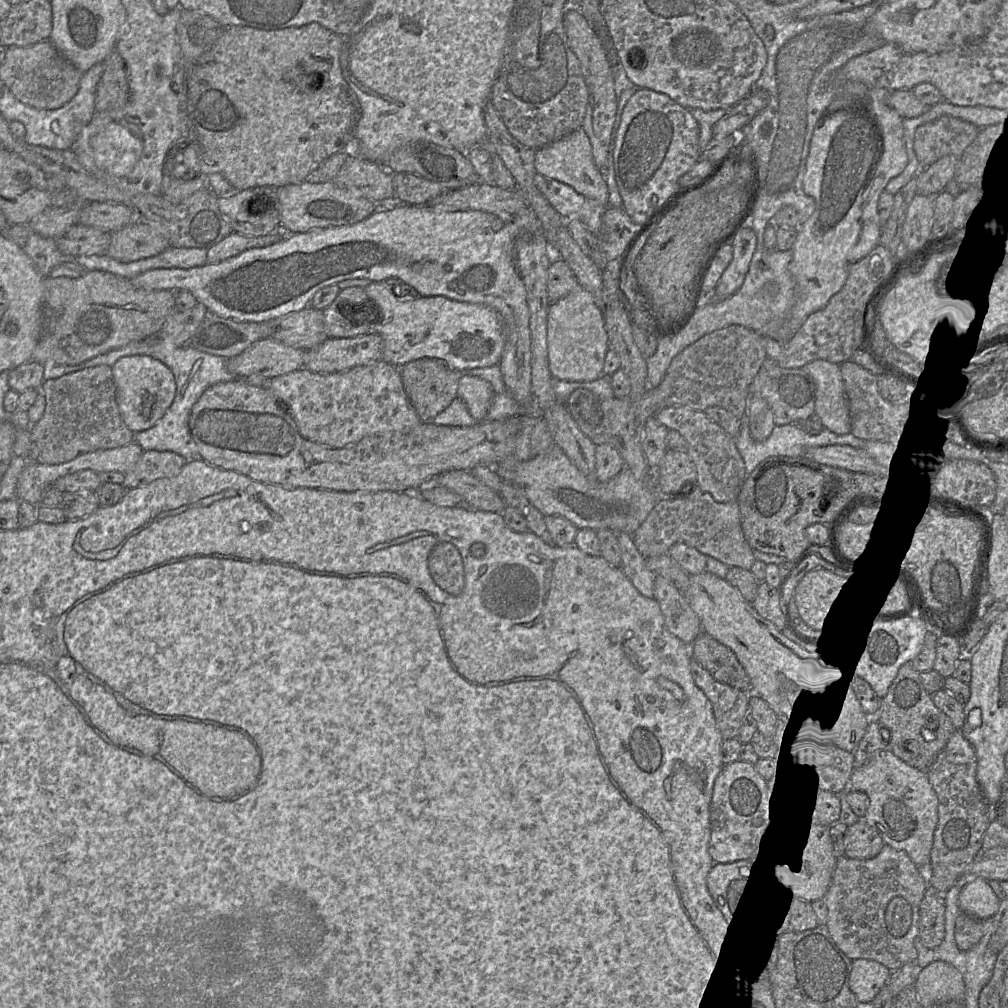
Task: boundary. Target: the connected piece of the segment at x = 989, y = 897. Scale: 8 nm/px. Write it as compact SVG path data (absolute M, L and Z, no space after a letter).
M978 877L961 884L959 907L962 913L982 921L995 916L1000 907L1000 900L988 881Z

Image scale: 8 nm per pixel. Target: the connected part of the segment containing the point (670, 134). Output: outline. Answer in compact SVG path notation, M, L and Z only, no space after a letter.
M638 88L626 103L615 138L613 164L616 184L622 198L622 207L639 227L645 224L659 207L684 189L679 188L678 179L701 158L698 145L699 134L699 124L690 110L666 94Z

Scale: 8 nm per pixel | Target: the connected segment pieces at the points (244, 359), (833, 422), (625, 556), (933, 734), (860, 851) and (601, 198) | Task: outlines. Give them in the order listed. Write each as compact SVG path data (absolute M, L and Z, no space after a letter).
M267 337L227 359L227 368L237 378L260 375L268 379L301 369L305 351Z
M817 359L802 368L813 378L815 413L824 428L838 435L851 433L851 417L840 364Z
M624 532L615 534L621 550L622 572L643 596L653 598L655 574L648 568L646 559L637 549L633 536Z
M911 661L903 664L899 668L896 677L894 678L892 684L890 685L890 687L888 689L887 694L881 699L880 708L879 708L879 711L878 711L877 715L875 716L875 718L880 726L880 737L881 737L882 742L884 742L884 736L881 733L881 728L885 728L889 732L889 743L888 743L887 749L884 749L884 750L890 750L900 760L902 760L906 764L908 764L916 769L919 769L921 771L926 771L932 765L932 763L935 761L936 757L938 756L938 754L945 748L949 739L951 738L953 733L956 731L956 728L952 724L952 721L950 720L950 718L944 712L942 712L940 709L938 709L935 706L935 704L933 703L932 695L930 695L922 685L922 682L920 679L920 672L918 672L917 670L914 669Z
M864 819L849 826L844 836L845 856L850 859L867 860L877 856L884 843Z
M581 127L536 150L534 166L538 174L567 184L579 194L608 206L607 184L594 163L590 141Z

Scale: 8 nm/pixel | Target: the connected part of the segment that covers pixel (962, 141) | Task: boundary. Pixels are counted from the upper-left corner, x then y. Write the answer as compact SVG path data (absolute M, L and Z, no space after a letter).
M941 116L918 127L914 150L921 169L946 156L961 157L980 133L977 126L951 116Z

